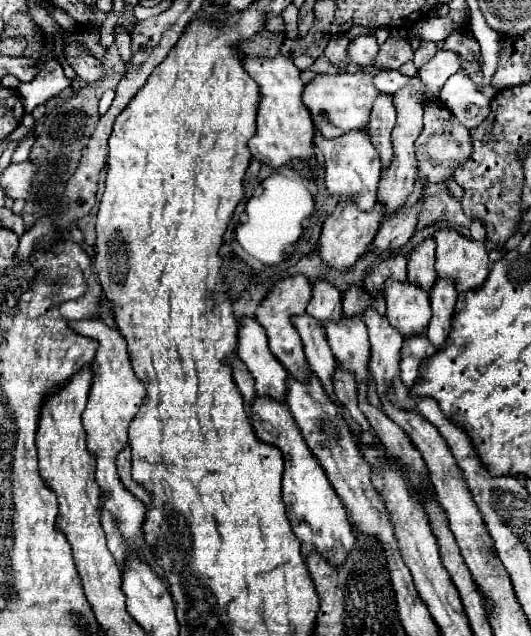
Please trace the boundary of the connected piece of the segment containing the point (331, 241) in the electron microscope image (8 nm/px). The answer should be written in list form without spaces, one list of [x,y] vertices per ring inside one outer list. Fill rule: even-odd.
[[[340,202],[334,212],[324,220],[324,226],[322,226],[322,234],[320,234],[320,258],[330,264],[332,268],[338,268],[338,270],[348,270],[364,252],[366,248],[372,244],[378,228],[380,228],[380,222],[384,218],[384,206],[380,202],[376,202],[376,208],[372,212],[360,212],[360,208],[356,208],[356,204],[348,204],[346,202]]]

